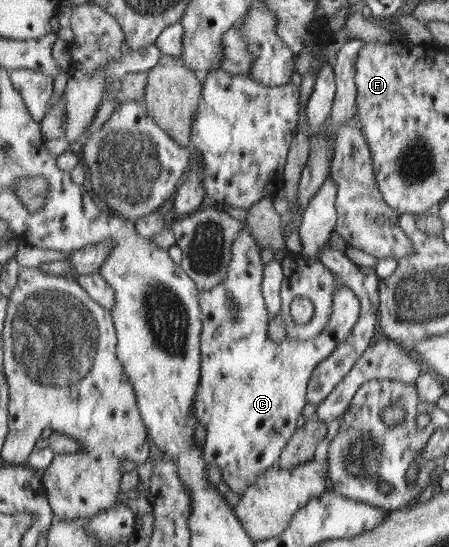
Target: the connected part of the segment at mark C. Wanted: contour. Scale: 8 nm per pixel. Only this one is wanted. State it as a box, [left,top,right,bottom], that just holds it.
[192,225,360,494]

